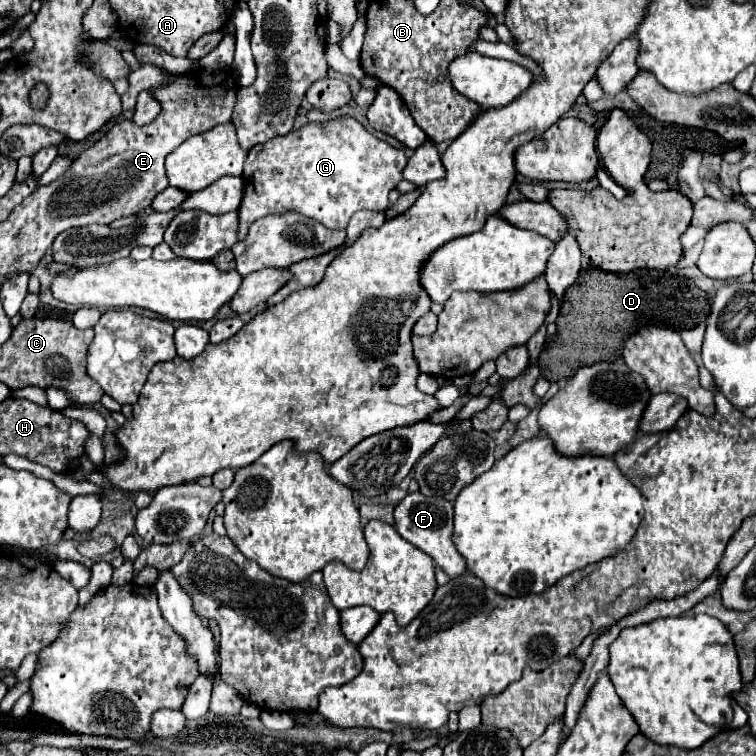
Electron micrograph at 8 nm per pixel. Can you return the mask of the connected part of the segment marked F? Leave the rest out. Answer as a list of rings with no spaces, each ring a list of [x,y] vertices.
[[[420,492],[414,494],[406,494],[406,498],[402,502],[398,502],[396,510],[394,510],[394,520],[396,520],[396,530],[398,534],[408,540],[410,544],[414,544],[416,548],[420,548],[422,552],[426,552],[428,556],[432,556],[432,560],[450,576],[460,576],[466,572],[466,562],[462,558],[462,554],[456,550],[454,542],[452,542],[452,526],[454,526],[454,506],[444,500],[444,498],[428,498]]]

